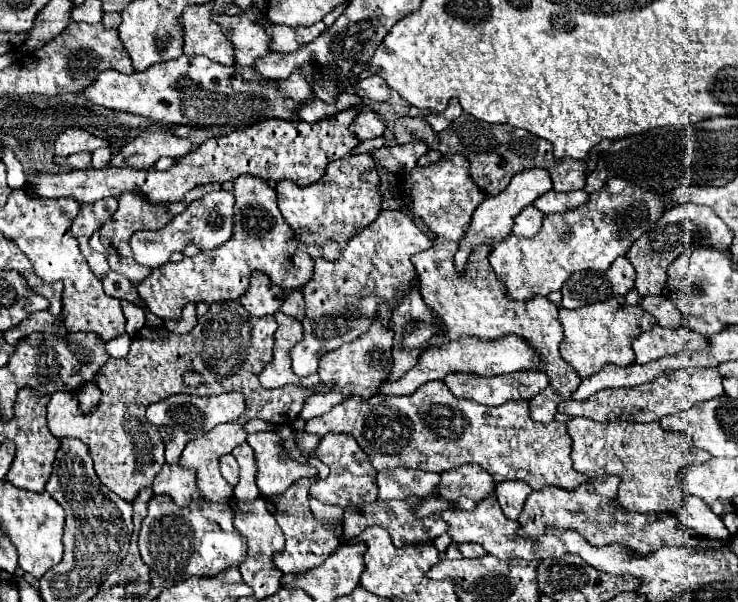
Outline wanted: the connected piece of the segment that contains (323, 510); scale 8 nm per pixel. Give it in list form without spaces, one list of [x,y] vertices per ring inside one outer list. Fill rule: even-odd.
[[[310,496],[310,508],[312,508],[312,514],[318,522],[326,524],[328,522],[338,522],[342,518],[342,508],[336,508],[336,506],[326,506],[326,504],[320,504],[318,498]]]

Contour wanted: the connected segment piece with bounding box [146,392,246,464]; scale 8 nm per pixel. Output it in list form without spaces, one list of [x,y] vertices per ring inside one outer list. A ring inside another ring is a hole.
[[[228,392],[220,396],[188,396],[188,394],[174,394],[160,402],[154,402],[148,406],[148,422],[156,426],[168,426],[172,430],[172,438],[166,440],[166,460],[176,464],[180,458],[180,450],[190,442],[192,438],[200,438],[200,434],[212,430],[216,424],[222,422],[234,422],[246,412],[244,396],[240,392]]]

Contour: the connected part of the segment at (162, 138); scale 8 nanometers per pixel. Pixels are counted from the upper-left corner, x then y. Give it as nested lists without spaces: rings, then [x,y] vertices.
[[[144,132],[130,144],[126,144],[118,154],[114,154],[110,166],[148,170],[150,166],[154,166],[156,160],[164,156],[168,158],[186,156],[190,148],[192,144],[188,140],[178,138],[172,132]]]

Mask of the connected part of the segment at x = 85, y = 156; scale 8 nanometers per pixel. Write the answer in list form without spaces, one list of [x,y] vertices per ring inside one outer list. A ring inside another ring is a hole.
[[[78,152],[78,154],[66,156],[66,158],[62,158],[62,160],[64,160],[64,162],[60,162],[60,166],[68,166],[68,168],[76,168],[76,170],[80,170],[80,166],[90,168],[90,162],[92,162],[92,158],[90,158],[88,152]]]

